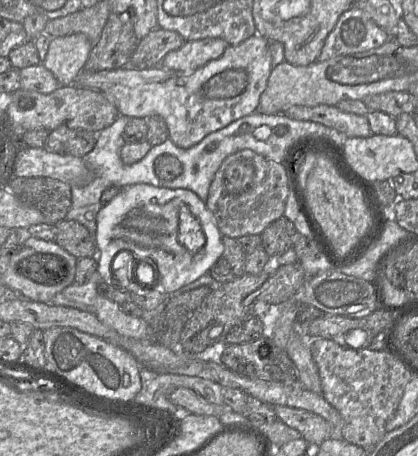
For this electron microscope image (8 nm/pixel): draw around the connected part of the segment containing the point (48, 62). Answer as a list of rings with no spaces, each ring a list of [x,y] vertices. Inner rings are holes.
[[[81,33],[56,37],[50,42],[42,64],[54,74],[59,85],[72,85],[83,71],[92,47]]]

